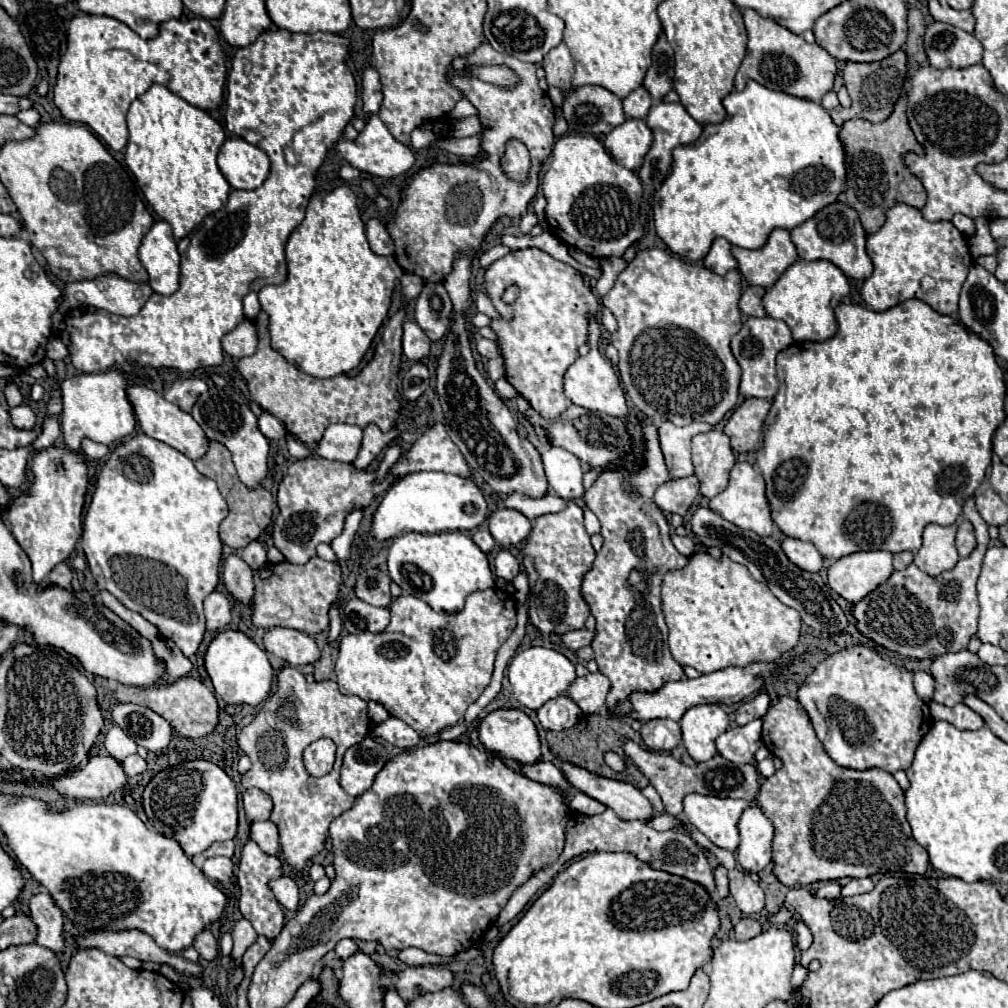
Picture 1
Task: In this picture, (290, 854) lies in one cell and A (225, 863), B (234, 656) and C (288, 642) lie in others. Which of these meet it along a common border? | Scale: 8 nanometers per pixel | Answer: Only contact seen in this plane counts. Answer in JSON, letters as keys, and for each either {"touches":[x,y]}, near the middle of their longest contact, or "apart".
{"A":"apart","B":{"touches":[264,699]},"C":{"touches":[292,665]}}

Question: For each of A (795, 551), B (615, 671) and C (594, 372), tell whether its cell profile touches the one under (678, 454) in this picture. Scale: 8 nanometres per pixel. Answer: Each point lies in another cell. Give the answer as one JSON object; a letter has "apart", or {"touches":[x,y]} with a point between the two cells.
{"A":"apart","B":{"touches":[662,451]},"C":"apart"}

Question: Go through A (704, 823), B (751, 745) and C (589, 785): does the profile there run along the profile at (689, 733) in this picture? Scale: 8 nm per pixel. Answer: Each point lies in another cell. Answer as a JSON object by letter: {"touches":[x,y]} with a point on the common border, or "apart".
{"A":"apart","B":{"touches":[718,736]},"C":"apart"}

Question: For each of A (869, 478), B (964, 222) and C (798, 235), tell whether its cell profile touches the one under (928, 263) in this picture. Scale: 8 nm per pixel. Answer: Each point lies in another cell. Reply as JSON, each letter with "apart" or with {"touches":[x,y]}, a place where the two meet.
{"A":{"touches":[911,298]},"B":{"touches":[958,229]},"C":{"touches":[870,259]}}

